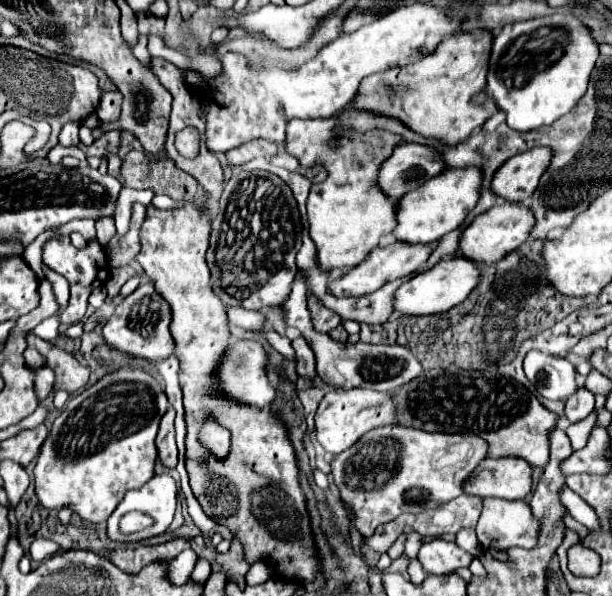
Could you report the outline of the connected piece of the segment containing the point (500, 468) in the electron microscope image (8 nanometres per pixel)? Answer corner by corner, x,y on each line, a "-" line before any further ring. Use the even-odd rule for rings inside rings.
522,458
482,460
462,490
472,496
496,496
504,500
522,500
532,486
532,468

